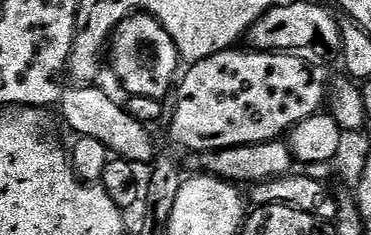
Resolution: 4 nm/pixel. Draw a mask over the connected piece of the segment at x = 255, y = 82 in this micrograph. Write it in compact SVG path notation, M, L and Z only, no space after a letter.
M231 46L215 56L191 63L186 69L186 81L177 89L178 105L170 120L170 136L190 152L219 152L221 148L248 146L285 137L304 118L319 115L328 100L326 72L305 55L292 52L260 52Z

